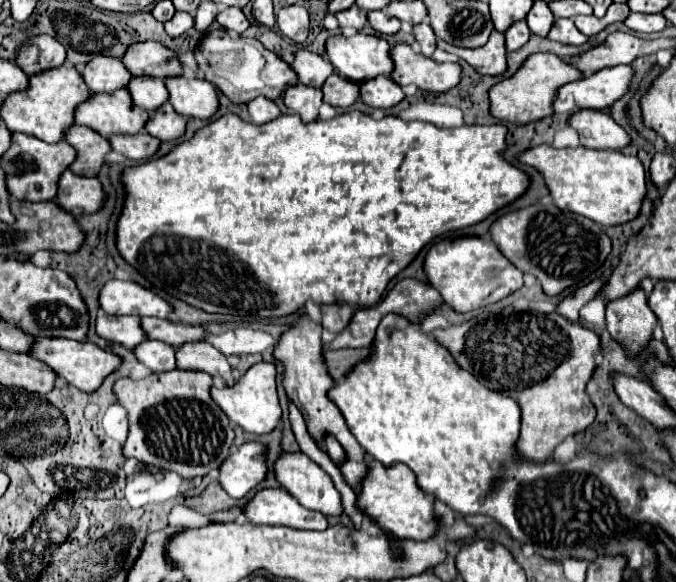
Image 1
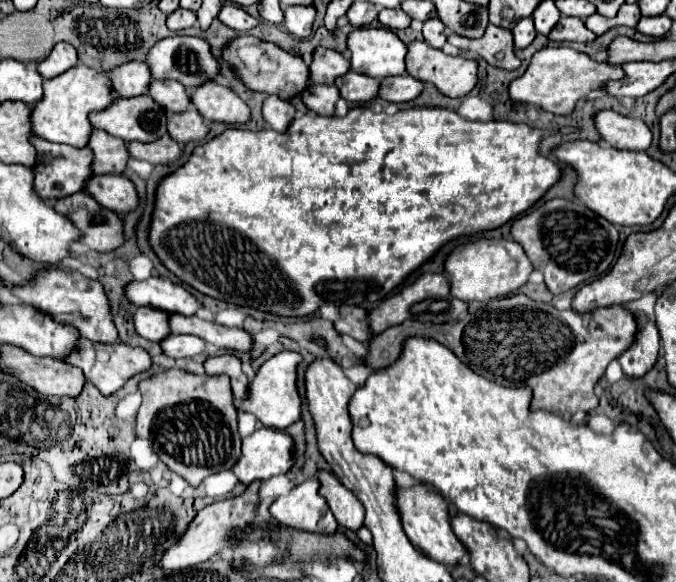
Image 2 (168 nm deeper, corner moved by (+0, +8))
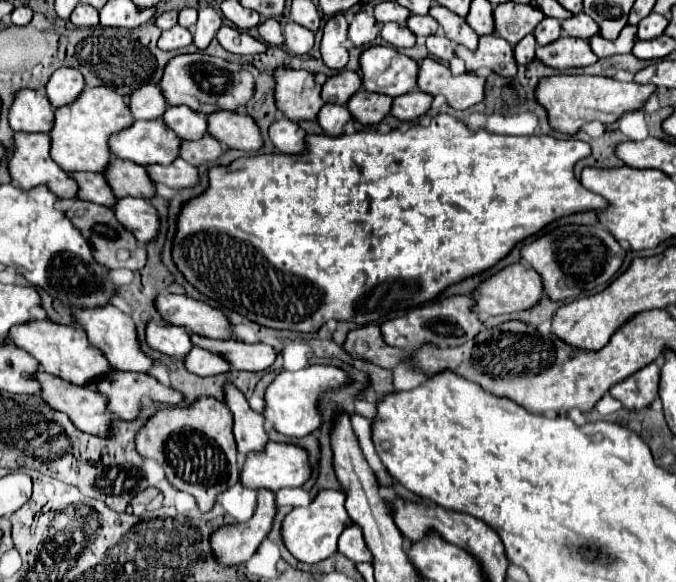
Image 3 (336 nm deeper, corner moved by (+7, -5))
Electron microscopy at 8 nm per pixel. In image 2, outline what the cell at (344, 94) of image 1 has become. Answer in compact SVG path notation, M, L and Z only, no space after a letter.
M348 71L344 77L336 77L334 85L340 89L340 97L350 101L350 103L364 103L376 97L380 79L364 77L360 73Z

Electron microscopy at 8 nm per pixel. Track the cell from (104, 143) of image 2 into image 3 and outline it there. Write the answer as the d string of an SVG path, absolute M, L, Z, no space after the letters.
M111 158L107 168L109 170L105 170L105 178L109 180L117 198L133 196L151 200L155 196L155 184L143 166L121 158Z

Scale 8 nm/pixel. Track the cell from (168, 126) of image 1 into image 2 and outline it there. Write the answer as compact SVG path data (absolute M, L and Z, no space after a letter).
M194 107L186 109L184 113L168 111L168 133L178 143L200 141L208 133L208 125L202 121L200 113Z

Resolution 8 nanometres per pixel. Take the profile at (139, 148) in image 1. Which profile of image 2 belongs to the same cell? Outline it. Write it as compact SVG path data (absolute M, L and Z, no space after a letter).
M164 135L164 137L158 137L156 141L150 141L150 143L140 143L140 141L132 141L132 143L126 143L126 149L130 153L130 157L134 159L144 159L152 165L156 163L170 163L174 159L180 157L180 143L174 141L170 135Z

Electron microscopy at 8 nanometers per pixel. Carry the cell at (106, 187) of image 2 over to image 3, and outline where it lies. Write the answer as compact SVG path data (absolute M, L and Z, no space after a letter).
M121 198L113 208L119 222L145 246L159 234L159 214L143 198Z

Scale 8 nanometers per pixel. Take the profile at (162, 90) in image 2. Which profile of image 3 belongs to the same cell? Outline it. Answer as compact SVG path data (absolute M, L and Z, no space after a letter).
M169 106L163 120L181 140L197 140L207 134L207 116L187 106Z

